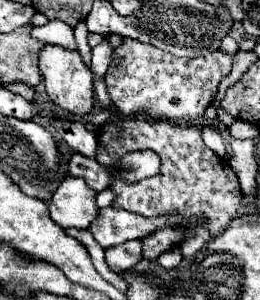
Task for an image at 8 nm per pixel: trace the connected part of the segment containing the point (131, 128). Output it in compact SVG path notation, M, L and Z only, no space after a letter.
M129 118L121 124L107 120L97 134L97 152L95 158L99 164L115 164L123 154L133 150L153 150L161 158L159 175L144 179L139 184L131 184L111 177L109 188L117 194L113 206L125 208L129 212L141 216L161 216L161 214L179 214L183 218L203 218L207 216L207 224L211 234L223 232L229 222L235 218L237 210L243 202L243 192L235 172L229 164L209 150L201 138L201 130L195 126L179 126L165 128L163 122L147 122L141 118Z

